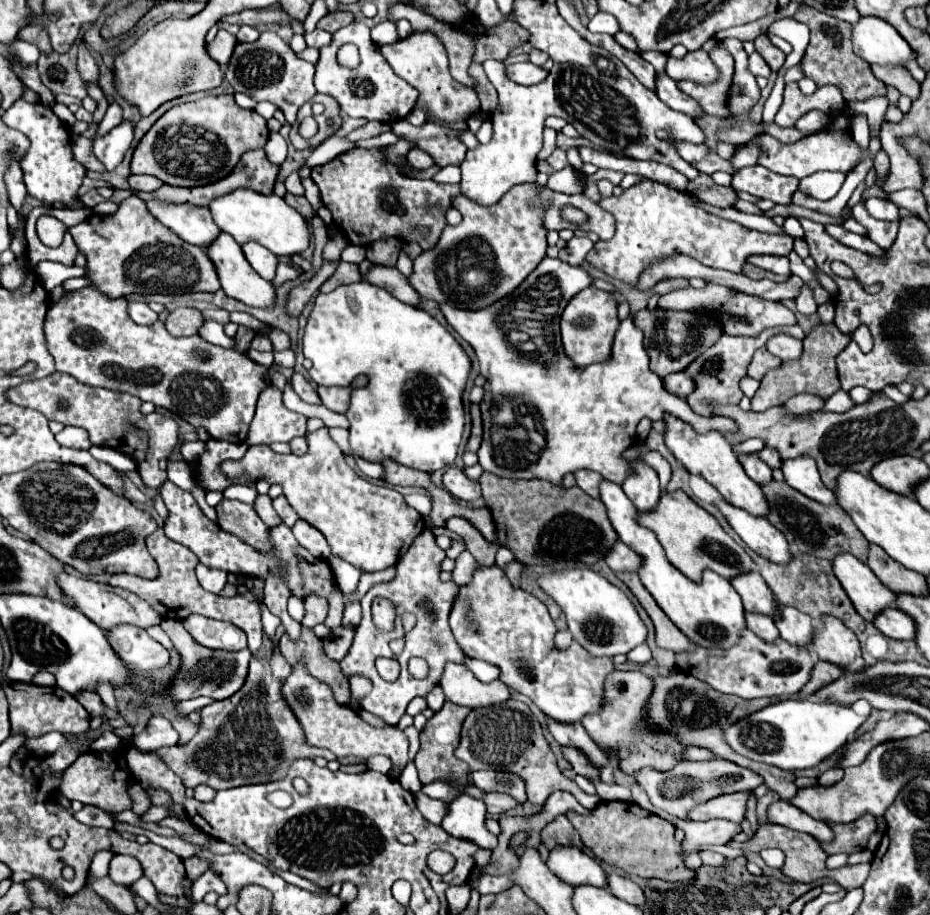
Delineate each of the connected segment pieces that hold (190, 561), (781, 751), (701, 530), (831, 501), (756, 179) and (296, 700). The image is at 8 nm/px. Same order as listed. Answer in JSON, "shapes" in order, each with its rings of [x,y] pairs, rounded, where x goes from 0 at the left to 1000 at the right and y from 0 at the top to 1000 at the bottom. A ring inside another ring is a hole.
{"shapes":[[[[168,578],[163,585],[159,585],[157,589],[159,602],[161,607],[168,611],[170,615],[170,624],[172,628],[168,633],[151,633],[146,628],[135,628],[135,626],[127,626],[120,628],[120,633],[116,635],[118,639],[125,642],[133,642],[142,648],[146,648],[148,652],[157,655],[176,677],[198,677],[204,670],[215,670],[228,677],[239,677],[239,679],[247,679],[254,685],[258,685],[265,694],[267,694],[267,709],[273,718],[282,716],[282,666],[277,657],[269,657],[260,650],[254,652],[239,652],[239,650],[230,650],[222,644],[217,644],[217,639],[211,633],[209,620],[213,615],[213,609],[198,596],[187,593],[185,589],[181,589],[176,585],[174,578]]],[[[845,764],[845,766],[837,766],[837,768],[830,768],[830,770],[826,770],[826,773],[822,773],[819,777],[815,777],[815,779],[809,779],[806,784],[802,784],[802,786],[798,786],[798,788],[794,788],[794,790],[789,790],[783,799],[781,799],[781,803],[778,803],[778,808],[781,808],[781,812],[791,821],[791,823],[796,823],[796,825],[802,825],[804,830],[809,830],[809,832],[817,832],[817,834],[826,834],[826,836],[834,836],[834,838],[839,838],[839,840],[845,840],[845,843],[862,843],[862,840],[871,840],[871,838],[877,838],[882,832],[886,832],[888,827],[892,827],[903,814],[908,814],[916,803],[918,803],[918,799],[923,797],[934,784],[937,776],[933,781],[924,781],[922,780],[916,773],[899,770],[899,768],[873,768],[873,766],[869,766],[869,764],[865,764],[865,766],[854,766],[854,764]]],[[[735,537],[727,539],[712,539],[710,552],[705,558],[688,561],[686,572],[690,576],[697,576],[705,583],[708,591],[712,593],[718,613],[731,622],[740,633],[753,635],[755,624],[763,622],[781,633],[789,633],[798,626],[811,624],[811,615],[806,607],[774,576],[772,567],[757,558],[748,548],[744,548]]],[[[862,497],[856,502],[841,504],[841,517],[845,521],[845,528],[852,534],[860,537],[862,541],[867,541],[867,543],[871,543],[884,552],[901,552],[897,537],[892,537],[884,528],[877,504],[873,499]]],[[[811,180],[800,183],[787,193],[787,204],[791,209],[802,209],[811,215],[824,215],[832,222],[849,222],[852,211],[858,204],[858,196],[834,191],[832,187],[826,187],[824,183]]],[[[323,720],[318,727],[314,727],[314,736],[305,744],[301,760],[310,768],[310,773],[318,781],[318,786],[323,788],[331,814],[355,819],[363,830],[374,827],[374,825],[389,827],[389,830],[396,830],[402,825],[415,825],[422,830],[424,836],[430,836],[432,840],[437,838],[437,834],[439,834],[439,805],[428,795],[404,797],[404,795],[396,792],[394,788],[389,788],[383,777],[378,777],[372,770],[366,770],[359,764],[355,749],[331,736],[327,720]]]]}

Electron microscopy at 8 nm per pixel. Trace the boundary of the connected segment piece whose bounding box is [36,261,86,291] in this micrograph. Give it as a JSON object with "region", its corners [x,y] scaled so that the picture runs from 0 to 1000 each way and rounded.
{"region":[[[43,285],[39,290],[39,301],[49,318],[56,318],[58,314],[62,314],[67,307],[75,303],[90,303],[90,298],[92,298],[90,292],[82,292],[82,290],[73,292],[73,290],[56,287],[56,285]]]}

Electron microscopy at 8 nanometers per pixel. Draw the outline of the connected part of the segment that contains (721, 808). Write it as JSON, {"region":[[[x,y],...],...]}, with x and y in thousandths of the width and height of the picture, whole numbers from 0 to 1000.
{"region":[[[806,864],[800,867],[787,867],[787,869],[774,869],[757,880],[751,880],[742,886],[744,897],[761,897],[761,895],[783,895],[787,899],[798,899],[802,893],[802,880],[809,871]]]}

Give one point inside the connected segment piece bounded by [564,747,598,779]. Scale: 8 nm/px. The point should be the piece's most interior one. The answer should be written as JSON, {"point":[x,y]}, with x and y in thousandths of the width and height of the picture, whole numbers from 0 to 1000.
{"point":[624,835]}

